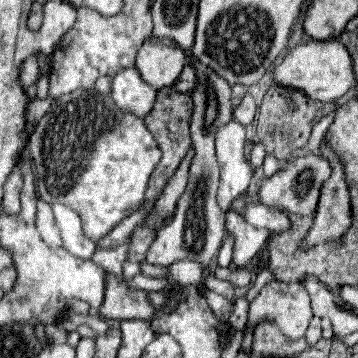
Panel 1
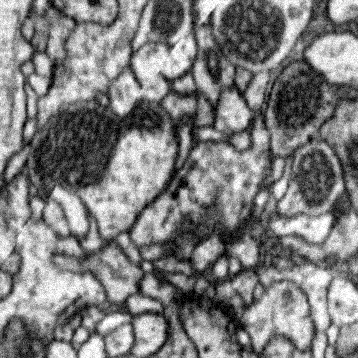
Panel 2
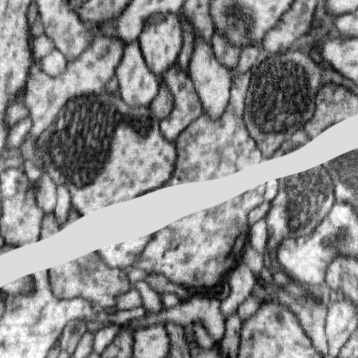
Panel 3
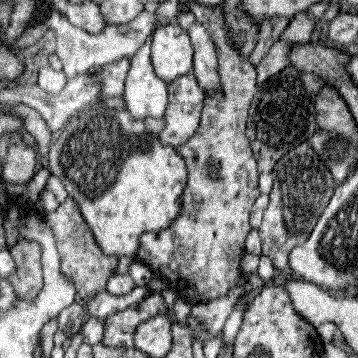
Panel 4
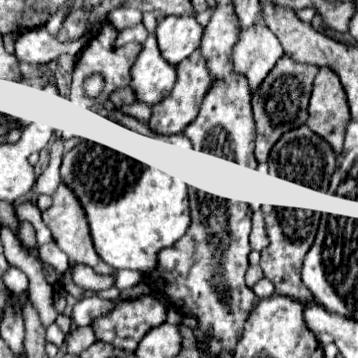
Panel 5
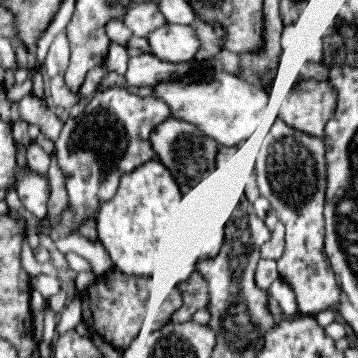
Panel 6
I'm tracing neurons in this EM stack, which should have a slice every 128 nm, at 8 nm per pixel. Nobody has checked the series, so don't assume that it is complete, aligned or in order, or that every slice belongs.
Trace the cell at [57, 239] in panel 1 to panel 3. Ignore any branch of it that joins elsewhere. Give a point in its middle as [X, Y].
[47, 189]

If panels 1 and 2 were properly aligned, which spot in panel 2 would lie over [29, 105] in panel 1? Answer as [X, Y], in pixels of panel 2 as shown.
[21, 113]

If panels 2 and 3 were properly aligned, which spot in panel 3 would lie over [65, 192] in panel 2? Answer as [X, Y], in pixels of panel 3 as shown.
[52, 189]

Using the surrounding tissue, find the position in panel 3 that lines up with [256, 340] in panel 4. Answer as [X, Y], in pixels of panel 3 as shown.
[259, 348]

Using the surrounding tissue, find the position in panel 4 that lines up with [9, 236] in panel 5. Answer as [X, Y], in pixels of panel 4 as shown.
[10, 230]

